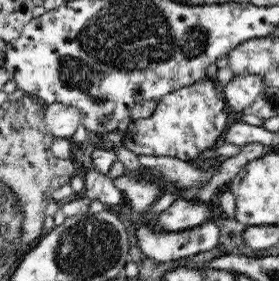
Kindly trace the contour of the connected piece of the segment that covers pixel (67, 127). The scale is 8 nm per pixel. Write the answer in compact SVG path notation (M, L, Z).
M52 104L45 111L44 122L56 139L70 138L82 124L82 116L75 107Z

